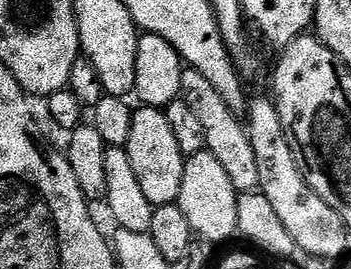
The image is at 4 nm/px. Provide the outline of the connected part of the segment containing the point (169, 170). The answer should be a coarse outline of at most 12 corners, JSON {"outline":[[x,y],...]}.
{"outline":[[140,106],[125,150],[154,207],[178,200],[185,157],[166,110]]}

